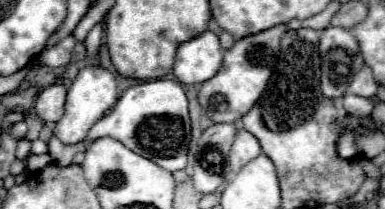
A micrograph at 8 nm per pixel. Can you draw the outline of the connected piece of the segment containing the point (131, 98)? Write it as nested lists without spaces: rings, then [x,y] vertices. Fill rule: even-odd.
[[[157,79],[129,87],[117,101],[117,105],[91,127],[85,137],[93,143],[99,137],[113,137],[125,147],[157,163],[167,171],[179,171],[187,165],[187,147],[191,139],[191,123],[187,111],[187,97],[177,81]]]

